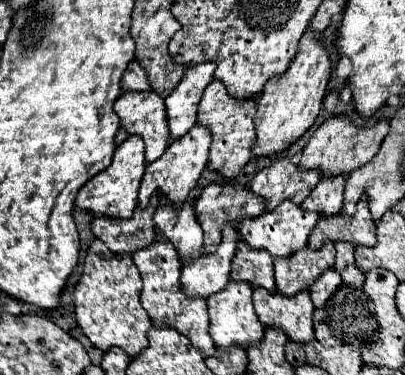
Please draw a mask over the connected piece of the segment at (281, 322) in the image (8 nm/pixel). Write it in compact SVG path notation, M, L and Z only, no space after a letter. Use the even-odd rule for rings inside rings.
M253 289L253 305L261 325L281 329L295 343L313 341L313 303L307 291L293 297L281 297L279 293L265 293L265 289Z

